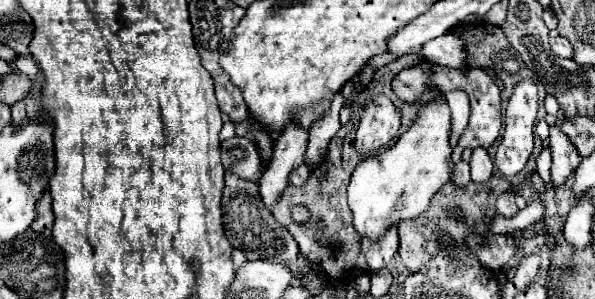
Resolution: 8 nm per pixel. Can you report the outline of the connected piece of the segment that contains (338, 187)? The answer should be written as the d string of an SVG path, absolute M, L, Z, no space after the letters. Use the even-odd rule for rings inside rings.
M330 142L328 154L324 162L310 172L310 180L306 186L294 188L288 186L278 200L278 204L272 208L274 218L284 226L284 218L290 218L286 224L288 232L292 232L294 240L300 246L300 252L306 254L306 258L314 264L320 264L330 280L346 280L350 272L354 270L368 270L364 256L360 252L360 234L352 228L352 212L346 204L346 186L348 180L358 166L358 162L364 158L354 150L352 142ZM302 204L310 210L310 218L304 224L298 224L292 220L292 206Z

